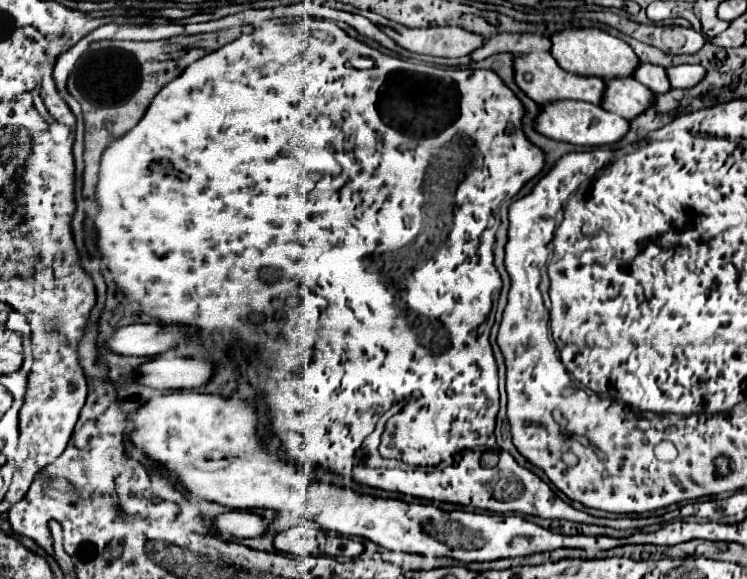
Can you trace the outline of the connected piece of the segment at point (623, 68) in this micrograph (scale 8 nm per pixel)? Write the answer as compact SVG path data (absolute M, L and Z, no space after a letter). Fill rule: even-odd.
M571 29L559 31L551 37L551 55L569 73L593 75L601 79L609 77L633 77L635 69L641 65L635 51L621 39L601 31L601 29Z

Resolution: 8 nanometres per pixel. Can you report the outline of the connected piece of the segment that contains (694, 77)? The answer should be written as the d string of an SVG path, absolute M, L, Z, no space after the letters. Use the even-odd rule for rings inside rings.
M675 65L667 69L667 77L673 89L691 89L705 77L705 69L701 65Z

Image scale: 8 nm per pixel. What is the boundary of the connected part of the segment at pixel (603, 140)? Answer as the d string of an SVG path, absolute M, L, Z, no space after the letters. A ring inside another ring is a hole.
M553 103L547 107L541 107L541 115L535 121L535 129L555 141L565 141L581 147L603 147L603 145L613 145L621 141L629 133L629 121L605 111L603 107L595 107L591 103Z

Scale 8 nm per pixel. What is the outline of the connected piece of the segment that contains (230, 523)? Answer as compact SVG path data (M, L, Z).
M229 511L215 519L215 529L231 537L261 537L267 533L267 521L261 515L247 511Z

